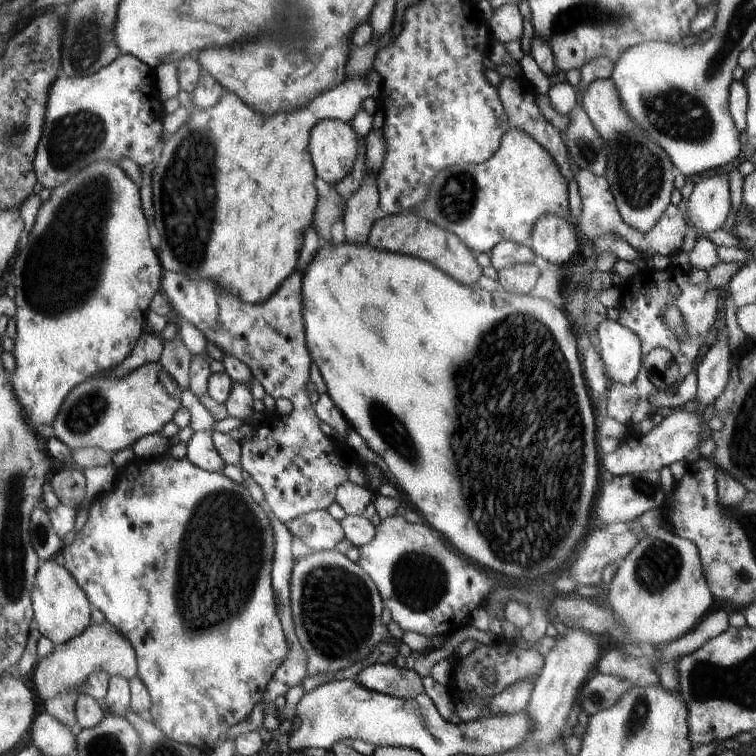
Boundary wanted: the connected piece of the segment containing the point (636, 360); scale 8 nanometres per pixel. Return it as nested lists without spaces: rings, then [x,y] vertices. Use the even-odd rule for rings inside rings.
[[[607,319],[598,324],[594,341],[610,382],[628,385],[636,381],[645,353],[632,330]]]

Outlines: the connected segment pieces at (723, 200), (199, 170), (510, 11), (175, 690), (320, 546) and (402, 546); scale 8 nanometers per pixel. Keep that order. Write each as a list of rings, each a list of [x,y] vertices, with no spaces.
[[[708,175],[688,198],[688,216],[693,227],[704,234],[722,229],[731,209],[728,175]]]
[[[370,70],[368,76],[352,76],[352,78],[345,78],[345,80],[338,86],[334,87],[328,92],[322,92],[320,96],[316,96],[314,100],[310,100],[304,108],[296,108],[292,112],[274,113],[265,115],[261,112],[256,112],[254,108],[250,108],[248,104],[244,104],[241,98],[238,98],[234,92],[225,91],[222,98],[218,99],[217,103],[210,108],[201,109],[194,107],[194,110],[189,111],[188,120],[171,135],[166,136],[162,147],[158,151],[157,159],[154,164],[154,169],[151,172],[151,186],[152,186],[152,202],[154,215],[154,224],[158,230],[158,234],[162,236],[160,242],[160,252],[157,251],[157,256],[163,266],[163,271],[182,274],[192,278],[206,278],[210,280],[216,288],[220,288],[222,292],[228,292],[236,299],[246,304],[262,304],[271,298],[286,281],[286,278],[294,272],[296,264],[298,264],[298,250],[302,248],[302,240],[304,240],[304,232],[312,222],[312,214],[315,213],[315,208],[318,203],[318,195],[316,186],[314,185],[314,178],[316,173],[311,160],[311,153],[308,154],[308,142],[311,137],[311,130],[321,122],[327,119],[338,119],[340,121],[349,123],[354,116],[363,109],[363,102],[366,98],[373,97],[377,100],[382,91],[382,78],[376,70]]]
[[[504,4],[496,11],[487,11],[487,20],[494,39],[500,43],[521,40],[524,30],[523,18],[514,4]]]
[[[167,453],[158,458],[148,460],[143,459],[141,455],[138,454],[132,462],[128,462],[124,468],[118,470],[116,482],[113,484],[114,486],[112,486],[110,492],[106,492],[106,494],[98,494],[98,496],[95,496],[92,499],[92,502],[90,502],[90,508],[87,509],[88,520],[86,520],[86,524],[84,524],[82,530],[76,534],[76,538],[72,540],[70,546],[63,546],[63,568],[66,568],[74,580],[78,582],[78,586],[84,590],[84,594],[88,596],[88,601],[93,605],[93,607],[104,614],[106,622],[112,624],[116,630],[120,630],[120,632],[128,638],[128,642],[130,642],[132,648],[134,648],[134,651],[136,652],[136,661],[138,662],[137,678],[140,678],[140,680],[144,682],[144,686],[148,688],[148,693],[151,697],[152,707],[150,712],[152,724],[154,724],[154,726],[156,726],[156,728],[158,728],[158,730],[160,730],[168,740],[174,740],[174,742],[178,742],[178,744],[186,744],[186,746],[194,746],[194,748],[198,748],[201,751],[210,752],[215,747],[216,742],[221,736],[228,733],[232,727],[243,722],[252,712],[256,704],[262,703],[262,694],[267,687],[267,683],[273,676],[273,670],[278,669],[287,656],[286,638],[283,632],[283,627],[278,618],[278,612],[275,608],[274,592],[271,584],[271,569],[274,555],[274,534],[272,534],[272,526],[270,526],[270,522],[268,522],[266,512],[264,512],[262,507],[254,502],[254,498],[250,497],[246,488],[240,484],[236,484],[236,482],[232,482],[232,480],[228,480],[228,478],[223,476],[221,473],[212,473],[197,468],[192,464],[192,462],[190,462],[190,460],[188,460],[187,457],[180,460],[178,458],[173,458],[170,453]]]
[[[326,509],[298,516],[285,526],[293,536],[315,551],[334,550],[346,539],[341,522],[335,520]]]
[[[398,515],[384,518],[376,527],[372,542],[359,550],[360,558],[356,564],[374,582],[383,607],[390,610],[392,620],[402,632],[414,632],[431,639],[448,636],[467,626],[475,609],[485,608],[487,605],[490,584],[484,576],[484,570],[480,570],[472,560],[460,554],[438,530],[423,521],[410,524],[406,518]]]

